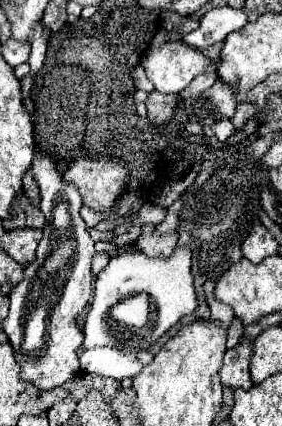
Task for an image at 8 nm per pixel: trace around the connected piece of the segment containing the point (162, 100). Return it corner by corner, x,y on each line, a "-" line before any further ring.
153,91
153,93
149,95
149,99
145,101
145,105
147,105
147,119
149,119
153,125
169,123
169,121
173,119
177,101
179,101
177,95
165,95
165,93

